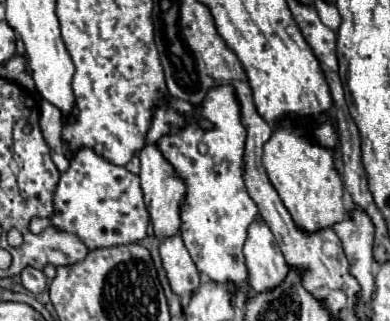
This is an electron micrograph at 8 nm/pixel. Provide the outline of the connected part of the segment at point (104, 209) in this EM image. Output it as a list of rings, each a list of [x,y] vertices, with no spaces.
[[[89,147],[79,149],[71,159],[71,167],[61,175],[55,189],[55,215],[51,220],[33,218],[29,229],[32,233],[39,234],[51,223],[63,231],[79,235],[79,239],[89,249],[139,243],[147,235],[149,227],[149,215],[145,211],[139,177],[129,173],[125,167],[101,159]]]

